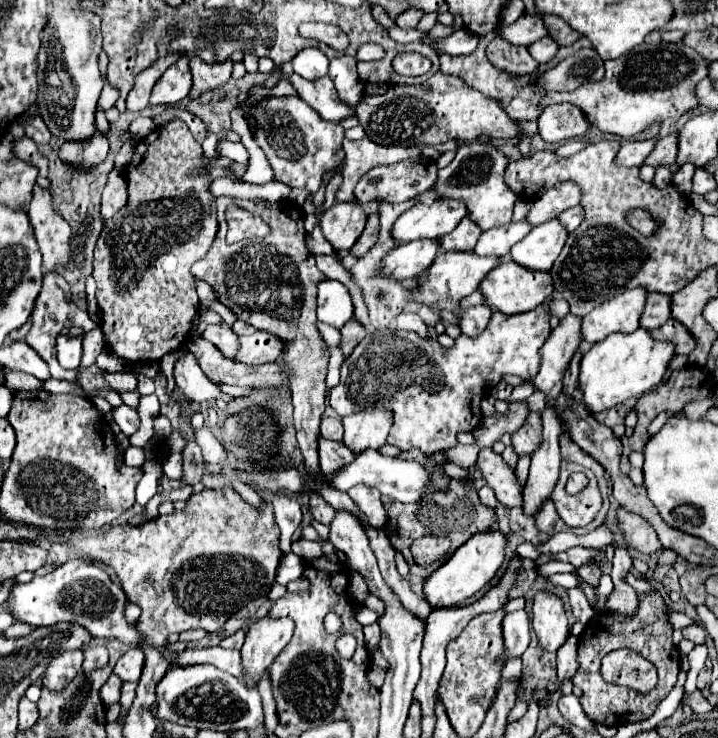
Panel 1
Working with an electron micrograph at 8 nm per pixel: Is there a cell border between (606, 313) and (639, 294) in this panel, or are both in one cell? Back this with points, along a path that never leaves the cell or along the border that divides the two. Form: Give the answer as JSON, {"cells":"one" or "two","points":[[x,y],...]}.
{"cells":"one","points":[[624,310]]}

